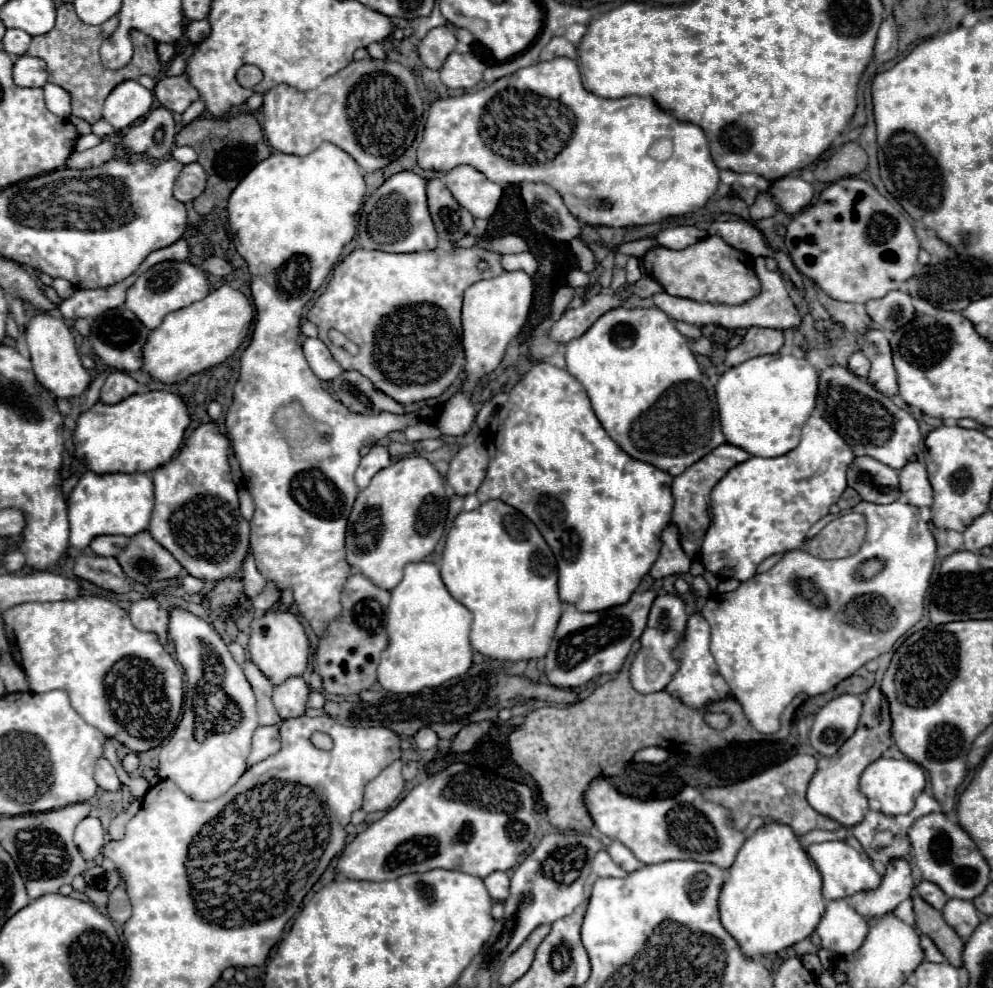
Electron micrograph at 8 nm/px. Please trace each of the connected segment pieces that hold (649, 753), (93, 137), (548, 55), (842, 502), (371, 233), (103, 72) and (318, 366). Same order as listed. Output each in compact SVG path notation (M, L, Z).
M657 746L641 748L633 756L633 762L653 762L653 764L659 764L659 762L665 762L665 760L667 760L667 750L657 748Z
M85 134L85 136L81 136L79 140L77 140L77 144L75 144L75 150L77 152L83 152L83 150L87 150L87 148L93 148L93 146L97 146L101 142L101 138L97 136L97 134Z
M563 36L553 38L541 52L541 60L553 60L559 56L567 56L567 58L575 58L577 56L577 46L571 44L569 40L565 40Z
M847 488L847 490L841 494L841 498L839 498L837 506L839 506L841 510L845 510L845 508L853 508L859 500L861 500L861 496L859 496L853 488Z
M399 172L387 178L365 202L359 222L361 246L367 250L381 252L421 252L435 250L439 238L435 236L435 226L431 224L431 214L427 212L427 182L415 172Z
M61 4L57 8L57 22L55 28L43 36L35 36L31 40L31 46L27 50L29 56L43 58L47 62L47 72L49 72L49 82L57 84L71 94L71 104L73 104L73 114L87 120L89 124L95 124L101 118L103 110L103 100L109 96L109 92L125 82L125 80L137 80L141 74L147 74L151 78L161 76L161 62L157 56L157 42L151 40L149 36L135 32L135 52L133 58L127 66L119 70L109 70L101 64L99 60L99 46L105 38L113 34L117 26L117 18L109 18L105 24L99 26L89 26L83 24L77 14L73 4Z
M305 338L303 352L305 352L305 358L307 358L311 370L317 374L317 378L333 380L335 376L339 376L343 372L343 368L333 360L327 346L319 338Z

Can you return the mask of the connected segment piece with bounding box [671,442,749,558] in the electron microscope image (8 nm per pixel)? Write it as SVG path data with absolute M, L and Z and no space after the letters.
M721 444L719 448L711 450L707 456L703 456L703 460L691 464L691 468L687 468L687 472L679 474L673 478L673 498L675 498L675 506L673 506L673 524L679 530L679 544L683 548L683 552L689 558L697 558L699 556L699 548L703 542L703 536L711 524L711 506L709 506L709 494L713 490L713 486L739 462L745 462L749 458L749 454L743 448L737 448L733 444Z

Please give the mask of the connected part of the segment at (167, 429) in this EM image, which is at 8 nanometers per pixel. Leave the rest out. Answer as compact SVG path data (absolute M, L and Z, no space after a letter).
M145 392L129 396L119 404L95 402L77 418L73 430L75 456L87 462L95 474L149 472L165 464L183 444L191 418L185 402L171 392Z

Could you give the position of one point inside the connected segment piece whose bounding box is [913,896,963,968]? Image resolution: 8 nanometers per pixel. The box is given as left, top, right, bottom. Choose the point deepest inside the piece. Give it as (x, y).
(930, 922)

